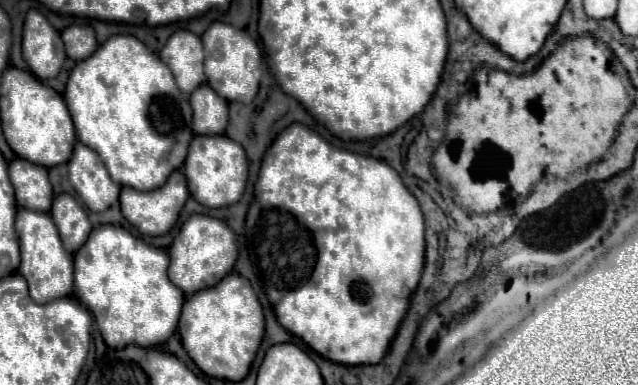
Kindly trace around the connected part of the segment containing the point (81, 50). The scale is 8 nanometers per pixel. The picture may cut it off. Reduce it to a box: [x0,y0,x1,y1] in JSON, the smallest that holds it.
[62,25,98,59]

